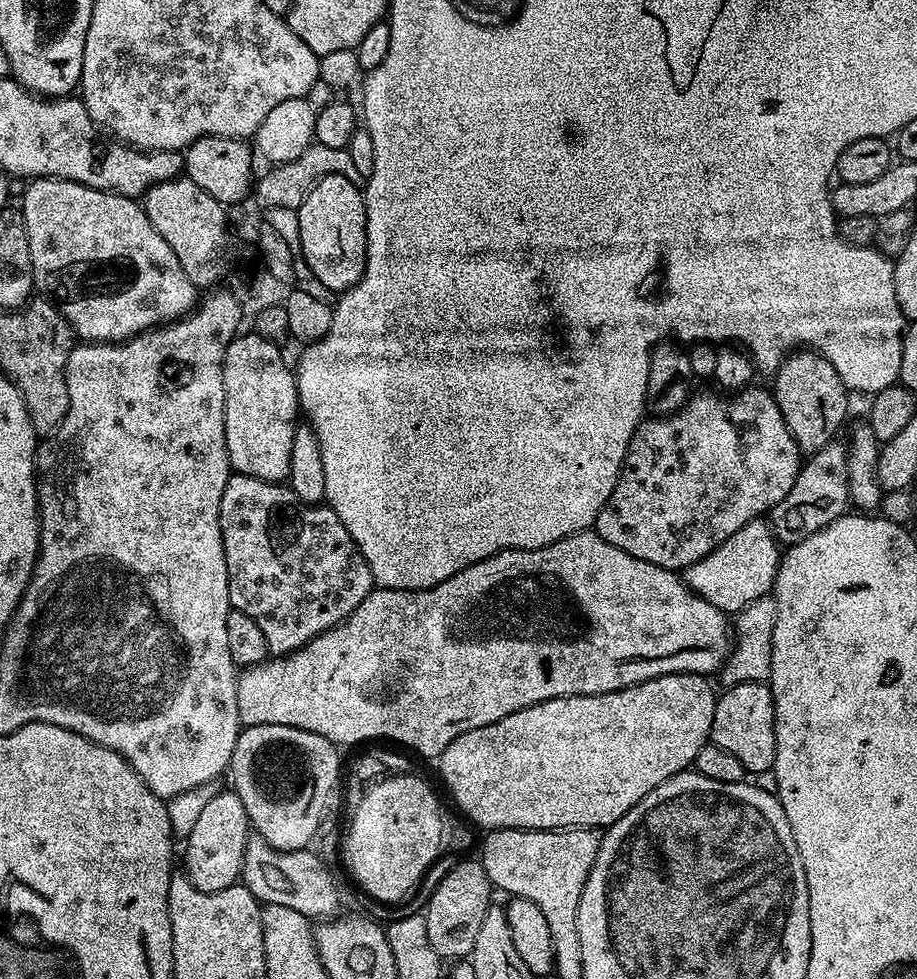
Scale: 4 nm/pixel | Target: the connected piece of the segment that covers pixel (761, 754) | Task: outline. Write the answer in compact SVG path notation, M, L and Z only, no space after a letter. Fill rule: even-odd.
M755 680L742 682L723 689L716 698L714 722L712 723L711 743L722 746L722 750L730 750L738 762L742 762L745 773L769 771L776 763L776 723L774 722L774 698L772 689L767 683Z

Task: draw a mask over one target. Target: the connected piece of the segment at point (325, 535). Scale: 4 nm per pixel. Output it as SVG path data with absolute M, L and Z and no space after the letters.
M239 474L229 475L226 482L226 490L222 490L222 506L220 507L220 529L222 530L222 542L226 554L226 574L228 575L228 602L235 611L248 616L262 632L262 638L269 653L276 658L284 658L301 648L313 643L326 632L333 631L337 626L343 625L347 616L357 615L360 612L362 602L368 599L368 595L374 591L374 581L370 574L370 566L364 560L364 556L358 550L354 538L350 538L350 530L342 526L342 518L334 514L327 503L319 504L302 503L287 483L275 480L259 480Z

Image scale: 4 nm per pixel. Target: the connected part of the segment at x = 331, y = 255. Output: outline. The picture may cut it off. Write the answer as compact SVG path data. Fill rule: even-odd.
M330 173L321 176L311 185L307 195L296 212L296 221L300 231L300 256L308 263L312 276L324 288L329 288L335 294L343 294L355 286L364 272L364 254L368 249L366 234L366 210L364 209L364 193L356 188L342 174Z

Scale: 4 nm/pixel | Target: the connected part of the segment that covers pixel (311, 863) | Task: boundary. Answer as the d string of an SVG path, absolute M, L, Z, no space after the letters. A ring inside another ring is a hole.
M255 832L248 835L241 881L262 904L287 906L312 922L320 914L336 914L340 910L338 884L318 855L308 848L278 851Z

